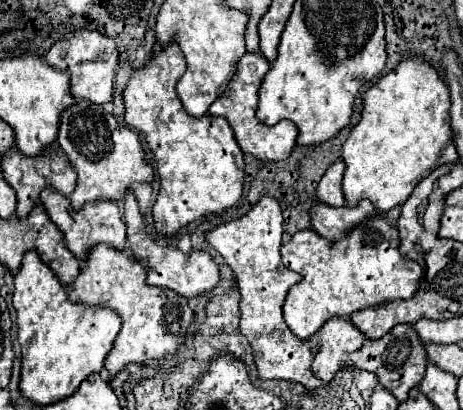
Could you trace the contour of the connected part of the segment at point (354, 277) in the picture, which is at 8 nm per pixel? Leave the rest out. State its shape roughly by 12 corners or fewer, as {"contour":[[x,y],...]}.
{"contour":[[383,216],[335,244],[281,246],[303,276],[283,316],[309,340],[335,316],[411,298],[423,270]]}

